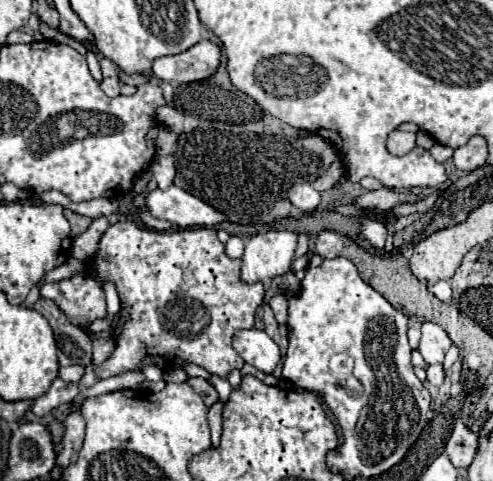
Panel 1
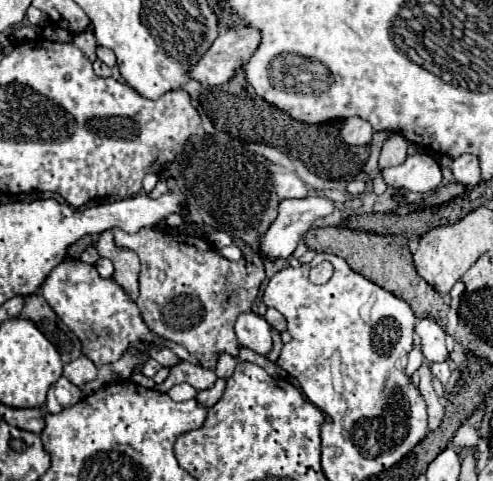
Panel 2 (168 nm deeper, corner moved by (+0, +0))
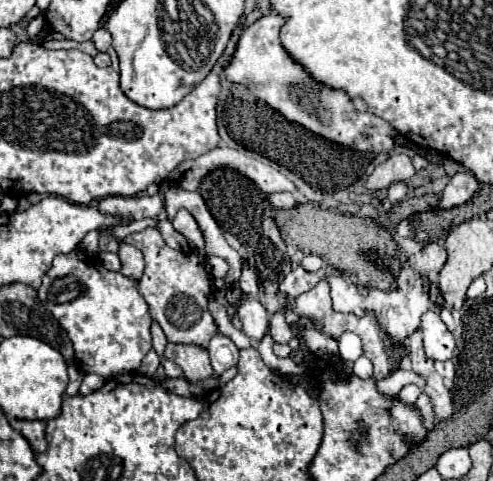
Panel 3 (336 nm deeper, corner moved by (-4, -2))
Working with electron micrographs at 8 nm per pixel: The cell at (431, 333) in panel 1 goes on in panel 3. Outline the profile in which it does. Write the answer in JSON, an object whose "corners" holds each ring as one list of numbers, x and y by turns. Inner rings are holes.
{"corners":[[429,310,421,316,421,330,423,330,425,352,429,358,449,360,453,356,455,338,435,310]]}

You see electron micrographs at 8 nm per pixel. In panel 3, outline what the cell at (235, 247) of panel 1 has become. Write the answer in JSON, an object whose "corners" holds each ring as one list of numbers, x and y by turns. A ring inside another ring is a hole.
{"corners":[[207,256,207,266,209,266,213,278,225,278,227,276,229,266,227,266,227,262,223,258,219,258,219,256]]}

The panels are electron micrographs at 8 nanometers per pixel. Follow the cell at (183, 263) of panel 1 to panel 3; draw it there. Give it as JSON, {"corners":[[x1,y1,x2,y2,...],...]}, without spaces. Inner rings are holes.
{"corners":[[145,228,143,232,131,234,125,242,139,248,145,256,145,270,137,282,137,288,149,304,151,318,161,324,167,340,173,344,207,346,217,334,217,328,207,308,209,294,213,292,213,278,205,266,205,258,199,254,185,256,179,250,169,248,157,228]]}

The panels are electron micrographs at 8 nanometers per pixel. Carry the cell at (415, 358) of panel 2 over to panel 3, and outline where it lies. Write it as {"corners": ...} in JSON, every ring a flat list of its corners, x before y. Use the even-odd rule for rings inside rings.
{"corners":[[411,384,411,386,405,386,401,392,399,392,399,402,401,404,413,404,417,398,419,398,419,394,421,394,421,388,419,386,415,386,415,384]]}

